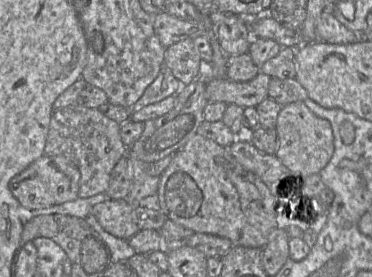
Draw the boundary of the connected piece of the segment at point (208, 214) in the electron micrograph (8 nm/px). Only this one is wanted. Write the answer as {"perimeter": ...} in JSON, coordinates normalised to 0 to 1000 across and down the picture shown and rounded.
{"perimeter":[[[524,484],[468,552],[454,599],[430,635],[425,711],[433,765],[460,798],[522,841],[554,841],[616,863],[626,888],[707,899],[726,841],[750,819],[747,704],[737,700],[694,635],[656,610],[613,534],[567,502]]]}

